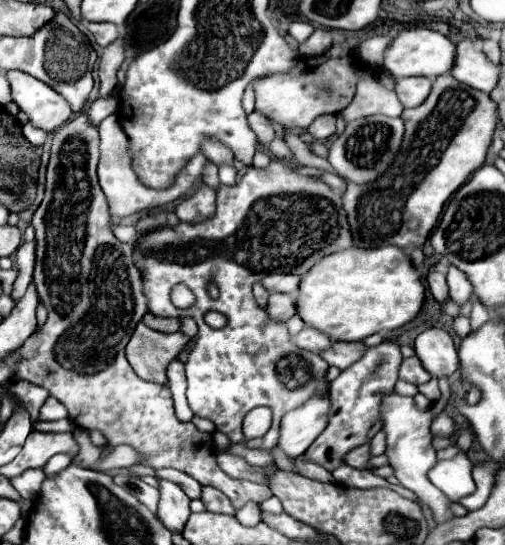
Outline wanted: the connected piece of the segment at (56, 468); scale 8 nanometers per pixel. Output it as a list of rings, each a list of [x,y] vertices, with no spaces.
[[[55,455],[55,457],[51,457],[47,463],[45,463],[45,467],[43,467],[43,473],[45,473],[45,477],[53,477],[53,475],[57,475],[57,473],[61,473],[67,465],[71,463],[71,457],[63,457],[63,455]]]

